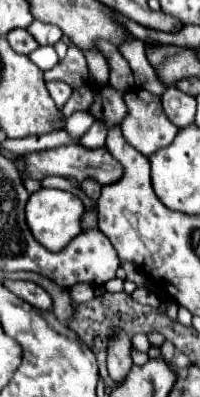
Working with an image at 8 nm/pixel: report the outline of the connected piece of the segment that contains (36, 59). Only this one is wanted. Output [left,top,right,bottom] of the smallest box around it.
[29,46,59,70]

